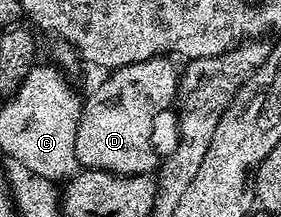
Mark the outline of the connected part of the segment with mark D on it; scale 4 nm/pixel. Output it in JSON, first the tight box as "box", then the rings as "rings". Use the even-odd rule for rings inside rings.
{"box":[77,62,173,174],"rings":[[[135,62],[122,67],[122,73],[109,73],[92,95],[83,99],[83,117],[77,130],[77,160],[90,170],[109,170],[112,174],[152,174],[158,160],[152,156],[148,133],[152,116],[166,106],[172,96],[173,74],[166,62],[143,65]]]}

